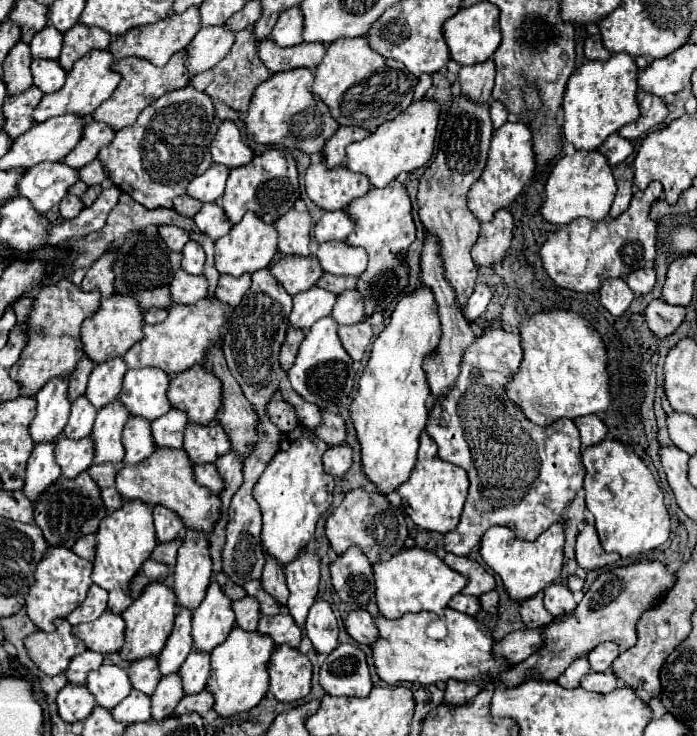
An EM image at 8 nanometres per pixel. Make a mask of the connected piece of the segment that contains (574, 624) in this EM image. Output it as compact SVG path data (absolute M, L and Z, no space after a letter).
M640 561L628 567L604 569L572 613L556 617L550 625L546 625L546 629L520 629L496 643L494 653L506 657L512 665L516 665L510 673L504 675L504 681L508 685L516 685L530 675L556 681L568 665L572 665L578 657L588 655L600 643L614 641L618 643L620 651L634 647L638 619L644 611L652 609L668 593L668 589L672 589L676 581L674 577L676 573L670 571L662 561Z

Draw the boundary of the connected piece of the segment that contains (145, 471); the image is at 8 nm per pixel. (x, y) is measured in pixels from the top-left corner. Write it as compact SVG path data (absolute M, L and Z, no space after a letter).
M166 447L156 449L142 463L136 463L136 465L124 463L116 475L116 489L124 499L142 499L148 505L162 503L162 505L170 507L172 511L176 511L182 517L186 527L198 529L208 537L210 537L210 529L214 527L214 521L218 519L218 513L220 513L220 499L214 493L220 493L222 487L224 487L224 483L216 471L216 465L210 465L210 463L194 465L194 475L192 475L192 461L186 457L186 451L182 451L182 449L174 451L174 449L166 449Z

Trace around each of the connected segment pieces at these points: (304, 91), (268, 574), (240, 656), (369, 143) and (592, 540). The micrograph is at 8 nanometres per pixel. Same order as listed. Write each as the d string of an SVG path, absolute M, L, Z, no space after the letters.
M308 67L288 69L270 75L254 89L252 103L246 115L248 135L258 143L280 145L284 149L300 149L308 155L320 153L326 141L338 131L338 123L332 119L328 105L312 93L312 71Z
M266 557L266 565L264 565L264 573L262 573L262 585L264 589L276 597L276 601L280 601L282 605L286 605L288 599L288 587L286 587L286 577L284 577L284 569L282 565L274 559L274 557Z
M246 595L238 601L234 601L232 609L236 613L236 625L242 629L234 627L230 631L230 635L226 637L226 641L220 643L218 647L214 647L212 671L210 671L210 677L206 683L206 689L210 689L216 699L214 711L222 717L244 713L260 703L260 699L268 691L270 679L268 679L266 669L268 669L268 661L270 661L272 649L274 649L274 641L270 641L270 637L256 631L258 619L260 619L260 609L258 609L256 597Z
M418 99L406 107L404 113L398 113L392 121L382 123L370 137L350 143L346 153L346 167L356 173L368 175L374 187L386 187L400 173L410 173L426 165L434 153L434 139L438 131L440 103L436 99Z
M582 525L576 541L576 561L586 571L596 571L620 561L618 553L606 553L598 541L594 525Z

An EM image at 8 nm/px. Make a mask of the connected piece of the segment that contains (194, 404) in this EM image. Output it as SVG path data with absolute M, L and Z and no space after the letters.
M194 365L194 367L190 367L182 373L176 373L172 377L168 397L170 397L172 407L182 409L182 411L188 413L190 421L208 425L216 419L218 409L222 409L222 381L218 377L214 377L214 373L206 371L204 365Z

